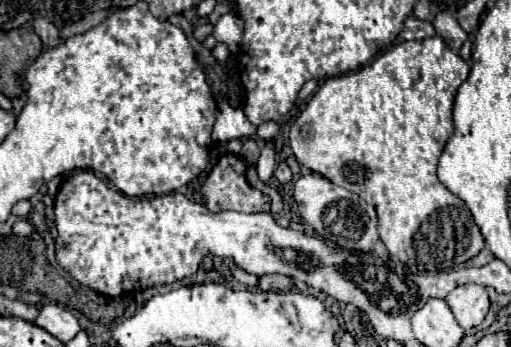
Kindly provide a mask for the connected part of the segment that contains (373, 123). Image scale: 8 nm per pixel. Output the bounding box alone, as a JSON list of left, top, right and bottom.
[290,35,484,273]

